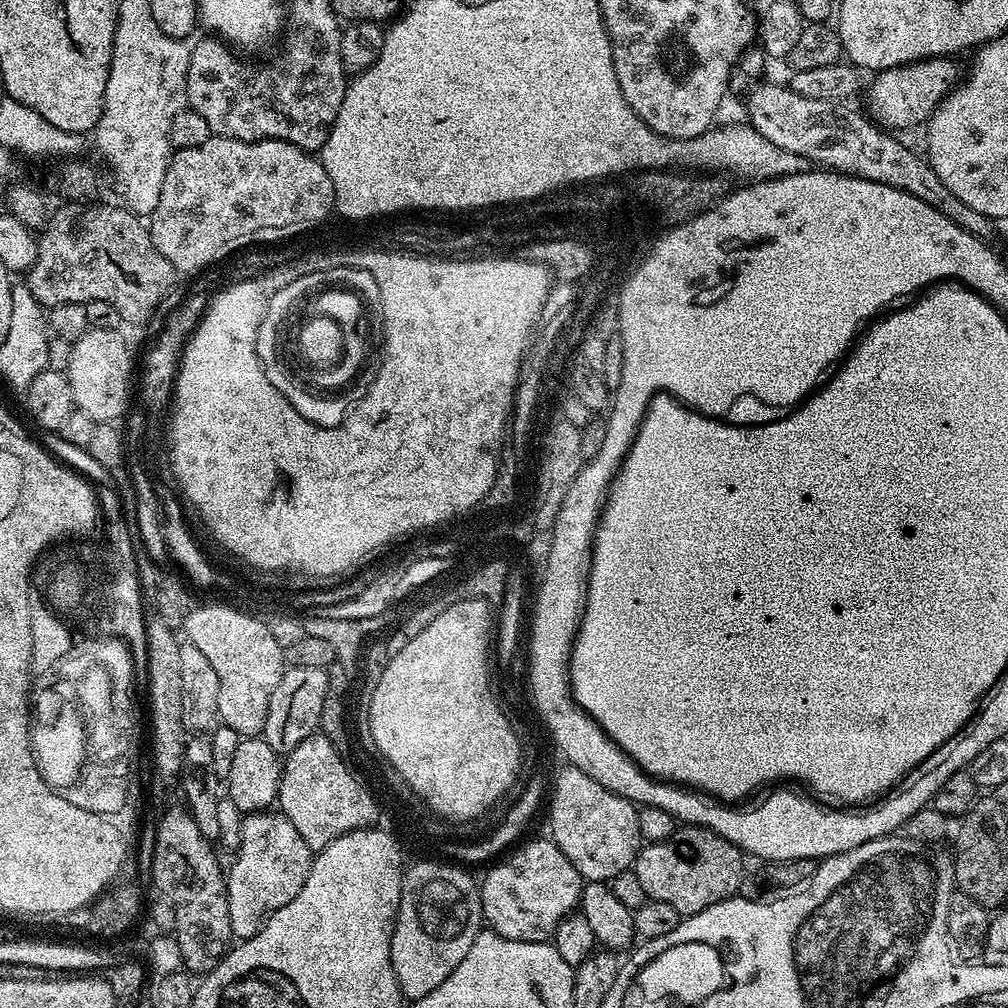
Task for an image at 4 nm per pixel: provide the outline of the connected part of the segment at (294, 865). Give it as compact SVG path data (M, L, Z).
M265 810L262 812L253 812L243 817L241 826L241 842L234 849L236 861L232 864L232 869L227 869L226 883L228 886L228 902L230 914L230 926L232 927L233 937L237 941L249 940L262 930L262 926L267 922L268 917L274 915L298 890L302 890L302 882L306 882L306 874L310 874L310 866L314 850L306 846L306 841L298 830L294 830L294 822L286 818L283 812L279 810Z

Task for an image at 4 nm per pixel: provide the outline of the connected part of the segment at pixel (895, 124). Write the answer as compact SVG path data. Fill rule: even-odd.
M929 57L877 73L868 90L869 115L888 130L923 125L959 81L956 62L949 57Z

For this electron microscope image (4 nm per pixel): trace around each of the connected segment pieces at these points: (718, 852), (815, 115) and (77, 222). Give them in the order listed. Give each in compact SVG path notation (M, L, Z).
M685 824L677 827L670 840L659 840L657 844L645 843L636 855L634 871L649 900L666 902L666 906L674 906L681 917L687 918L706 910L706 906L733 899L739 893L736 891L744 880L744 860L745 853L734 846L734 842L718 838L714 830Z
M767 82L757 85L748 98L748 122L752 125L764 138L767 138L774 144L790 153L800 154L813 164L839 172L841 175L862 177L866 181L878 182L882 185L894 186L902 189L904 192L912 193L916 198L920 198L927 205L934 206L939 210L940 214L950 217L956 225L962 226L963 229L974 234L983 240L993 239L992 236L996 232L995 217L979 214L978 211L970 209L960 198L950 193L942 185L942 180L938 178L932 167L928 164L927 159L920 157L910 150L904 143L892 137L885 129L876 125L869 117L854 112L840 102L811 100L805 96L796 94L787 85L782 84L766 84Z
M68 202L65 208L51 213L46 227L39 233L36 245L36 261L26 273L29 290L38 298L45 309L53 308L66 302L89 304L92 300L110 302L117 317L140 324L152 316L152 311L164 300L164 295L178 279L178 273L158 250L152 241L151 231L145 221L135 212L123 206L115 208L112 204L88 204L92 202Z

